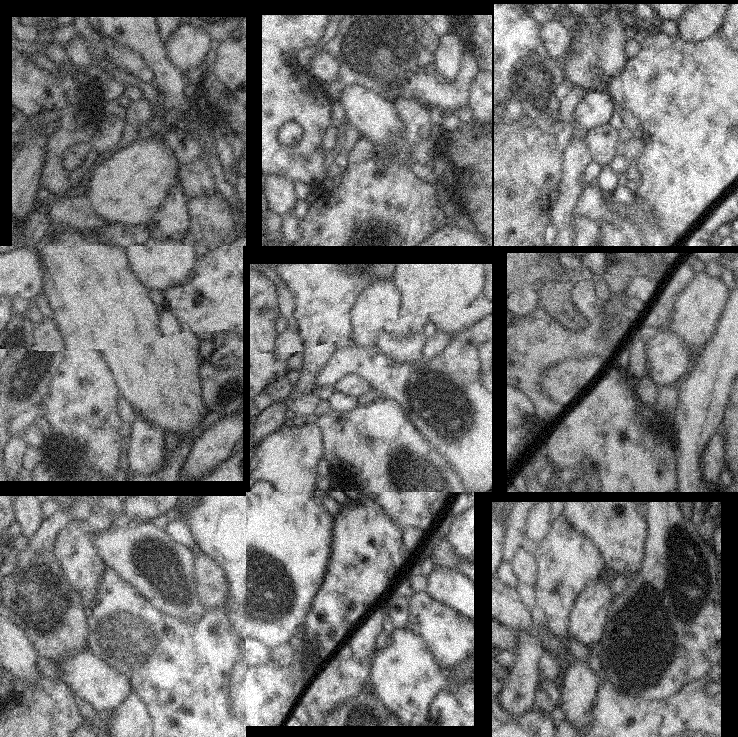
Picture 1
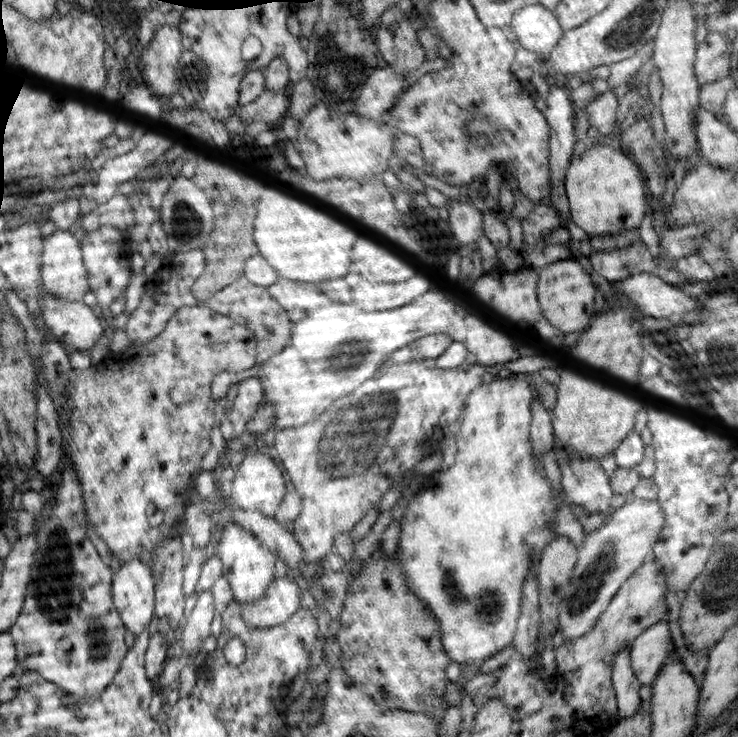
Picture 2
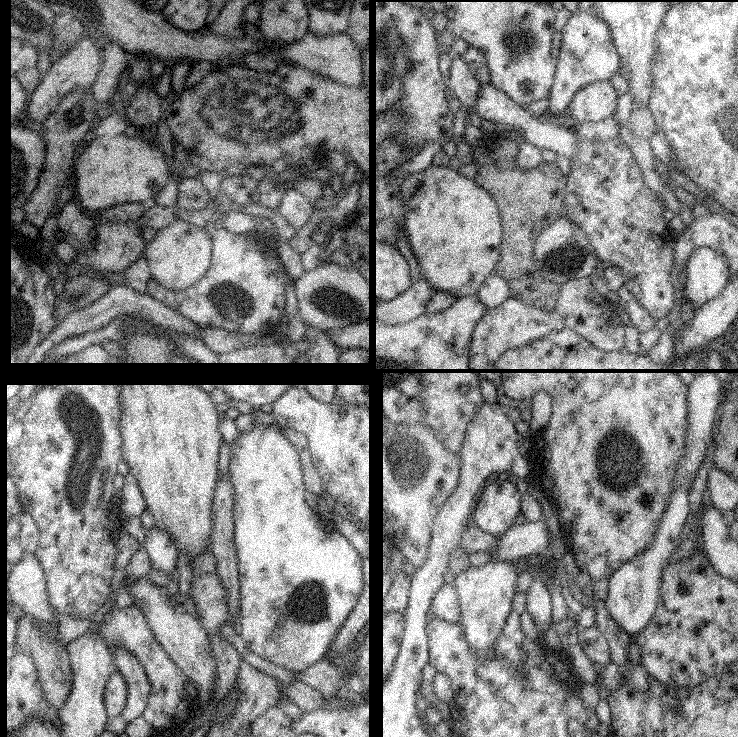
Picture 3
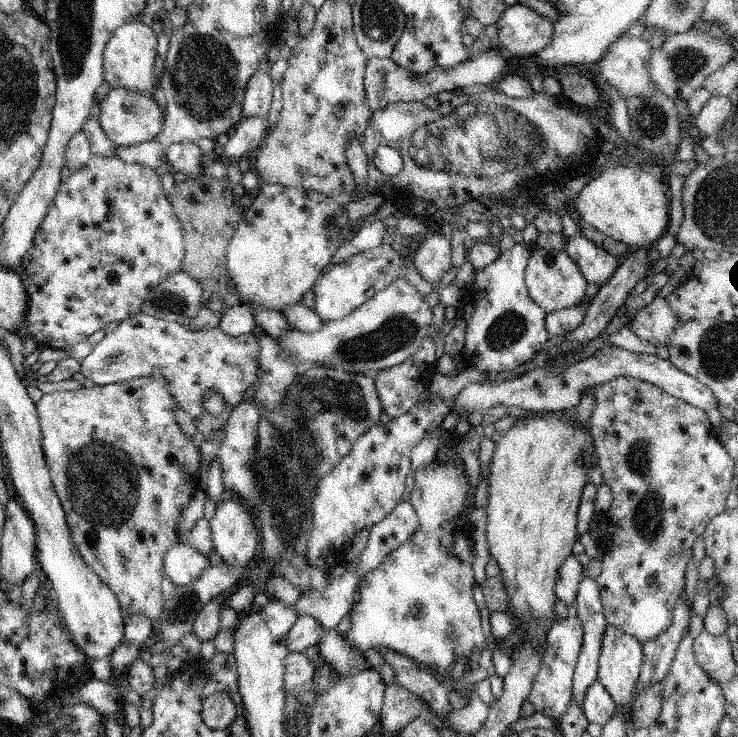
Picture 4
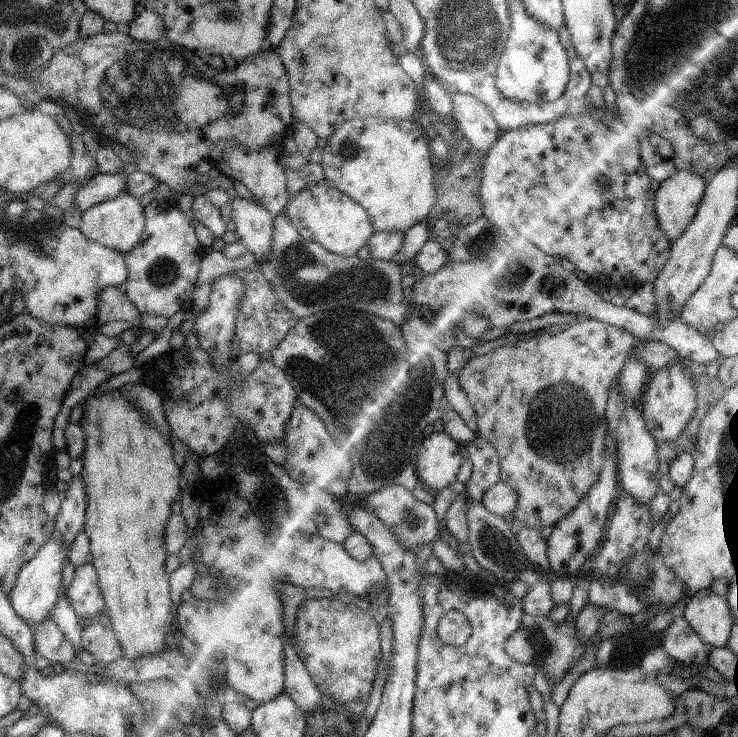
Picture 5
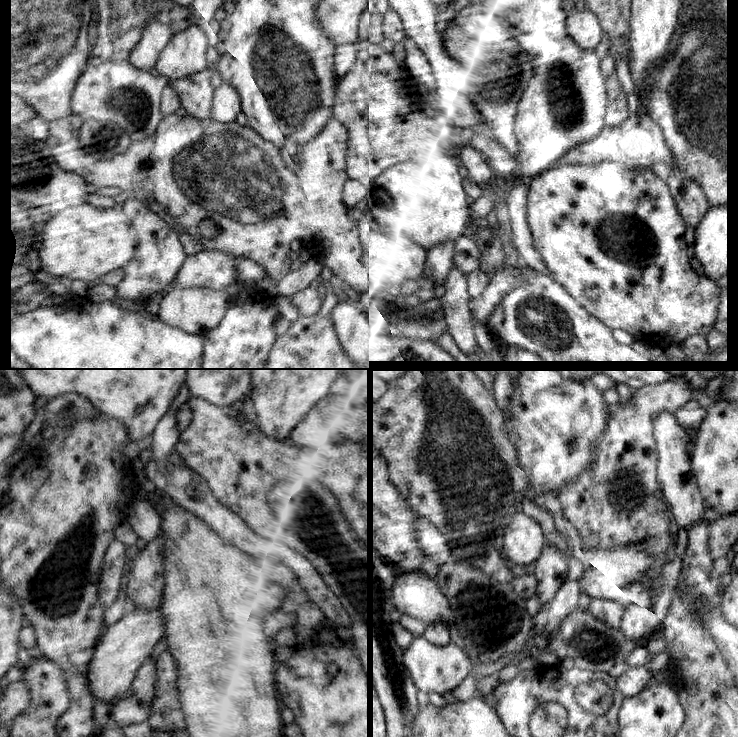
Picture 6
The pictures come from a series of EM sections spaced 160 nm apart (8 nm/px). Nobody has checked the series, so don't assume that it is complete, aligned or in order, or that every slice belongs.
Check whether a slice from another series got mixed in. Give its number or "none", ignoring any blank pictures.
none

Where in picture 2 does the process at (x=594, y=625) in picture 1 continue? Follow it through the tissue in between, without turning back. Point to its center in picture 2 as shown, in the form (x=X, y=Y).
(x=133, y=591)

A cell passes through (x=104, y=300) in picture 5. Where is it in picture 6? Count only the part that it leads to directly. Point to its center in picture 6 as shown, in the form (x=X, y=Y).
(x=235, y=461)

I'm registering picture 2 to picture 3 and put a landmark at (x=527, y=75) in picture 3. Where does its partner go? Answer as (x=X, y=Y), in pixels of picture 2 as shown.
(x=209, y=91)

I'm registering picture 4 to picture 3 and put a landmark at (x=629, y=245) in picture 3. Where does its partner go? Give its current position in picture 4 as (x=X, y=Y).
(x=91, y=283)

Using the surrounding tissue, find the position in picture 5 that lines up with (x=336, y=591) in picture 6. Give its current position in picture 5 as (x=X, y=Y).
(x=247, y=519)

